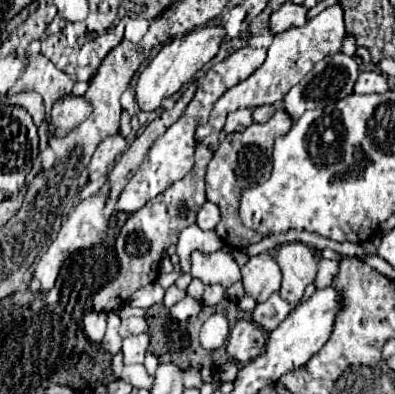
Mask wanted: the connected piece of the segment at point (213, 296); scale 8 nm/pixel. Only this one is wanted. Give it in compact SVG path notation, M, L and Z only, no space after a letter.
M207 285L203 293L203 305L217 305L225 297L225 287L223 285Z

